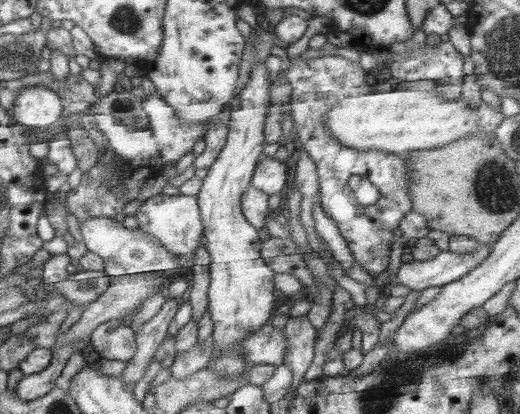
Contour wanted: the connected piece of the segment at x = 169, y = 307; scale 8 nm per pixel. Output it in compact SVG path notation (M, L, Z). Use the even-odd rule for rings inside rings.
M166 298L160 312L135 333L136 355L129 361L121 377L130 386L130 390L133 390L136 382L146 374L148 366L155 361L158 347L167 336L170 322L174 319L181 301Z

